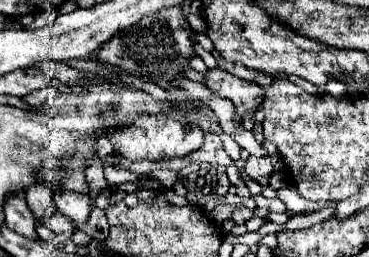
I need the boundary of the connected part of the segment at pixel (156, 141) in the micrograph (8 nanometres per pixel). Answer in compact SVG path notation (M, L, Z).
M141 115L135 125L119 127L117 131L107 131L107 139L113 143L115 151L131 161L161 161L161 159L173 159L173 157L185 157L193 151L197 151L203 145L203 131L201 127L193 123L181 123L171 117L149 117Z

